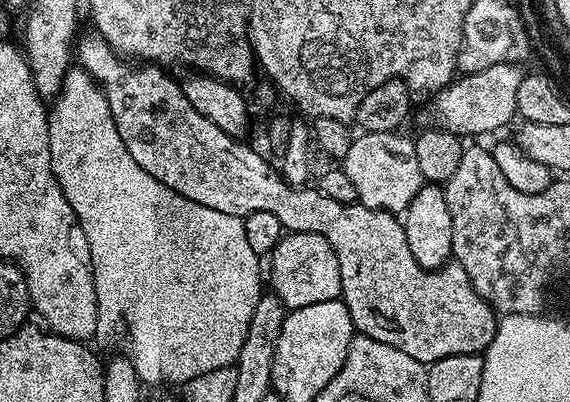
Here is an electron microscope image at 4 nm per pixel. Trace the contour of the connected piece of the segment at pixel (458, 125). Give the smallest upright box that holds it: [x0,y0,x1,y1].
[432,63,523,139]

